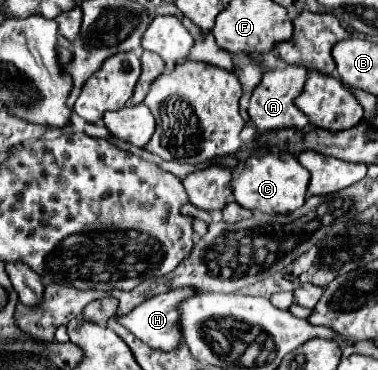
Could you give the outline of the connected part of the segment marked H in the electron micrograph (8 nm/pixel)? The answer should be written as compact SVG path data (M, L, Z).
M180 287L180 289L170 289L166 293L160 293L156 297L146 299L144 303L140 303L138 307L132 309L132 313L128 313L126 317L122 317L122 325L132 331L140 341L144 341L146 345L150 345L156 351L174 351L180 343L182 343L182 329L180 329L180 313L178 313L178 305L188 299L194 297L198 291L196 289L188 289L188 287Z

